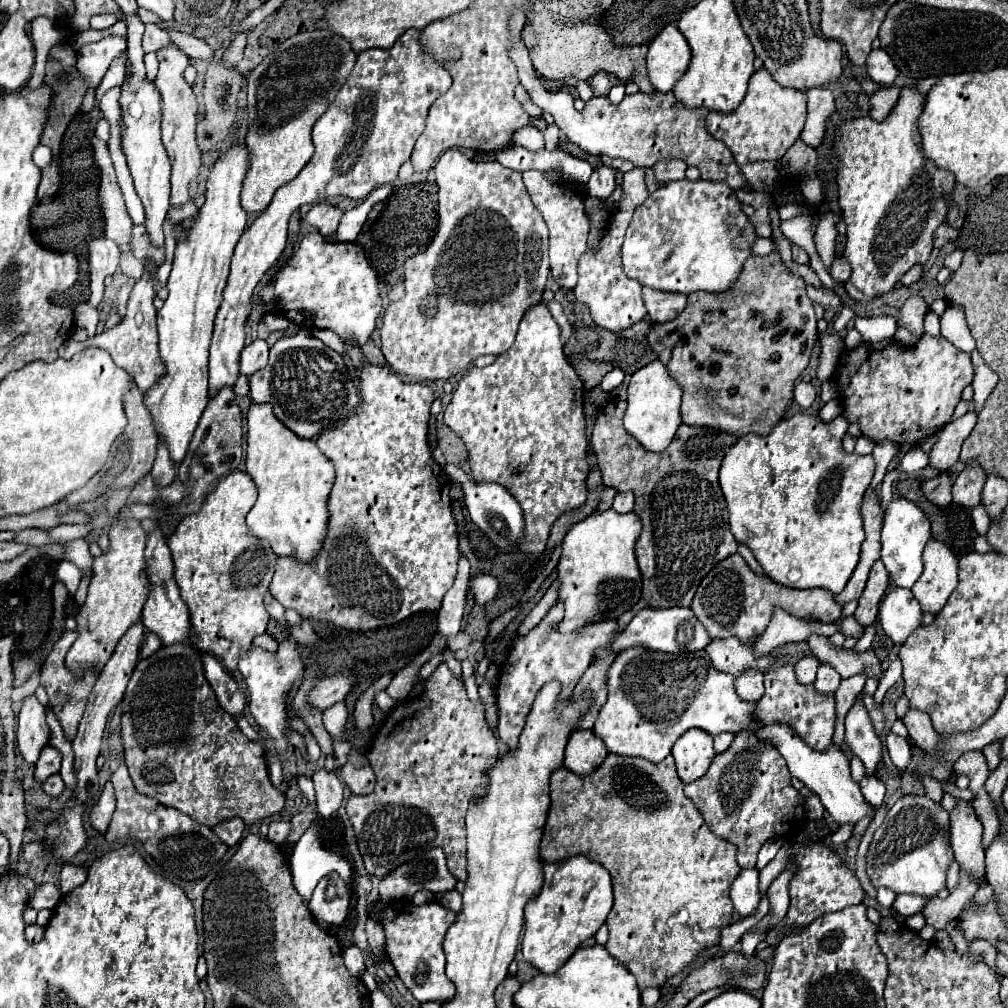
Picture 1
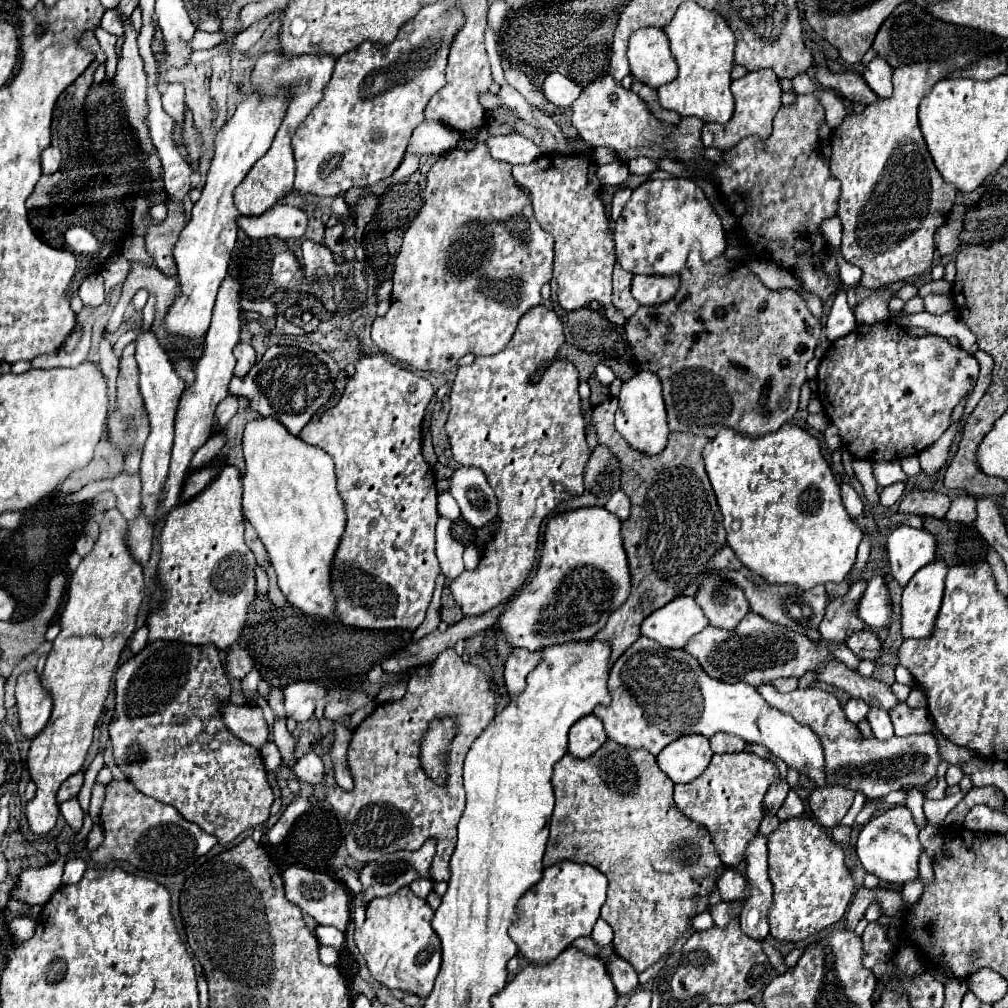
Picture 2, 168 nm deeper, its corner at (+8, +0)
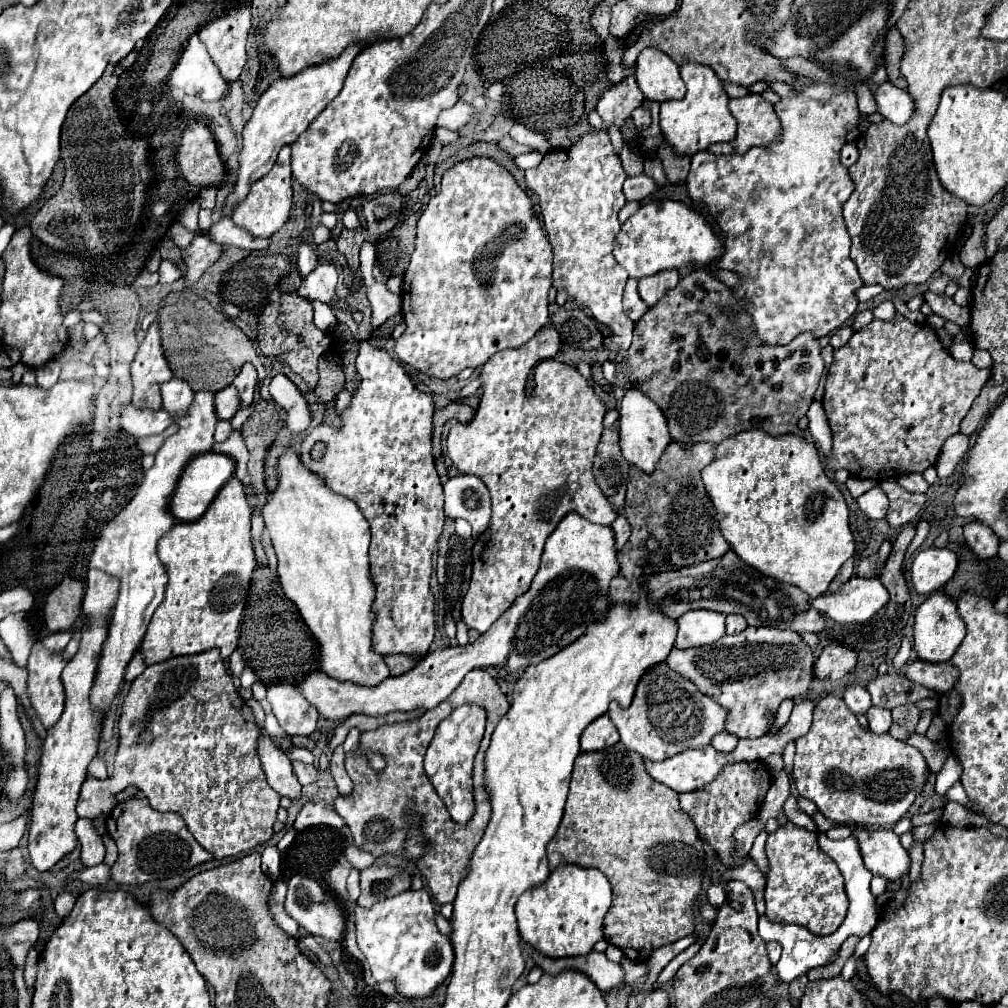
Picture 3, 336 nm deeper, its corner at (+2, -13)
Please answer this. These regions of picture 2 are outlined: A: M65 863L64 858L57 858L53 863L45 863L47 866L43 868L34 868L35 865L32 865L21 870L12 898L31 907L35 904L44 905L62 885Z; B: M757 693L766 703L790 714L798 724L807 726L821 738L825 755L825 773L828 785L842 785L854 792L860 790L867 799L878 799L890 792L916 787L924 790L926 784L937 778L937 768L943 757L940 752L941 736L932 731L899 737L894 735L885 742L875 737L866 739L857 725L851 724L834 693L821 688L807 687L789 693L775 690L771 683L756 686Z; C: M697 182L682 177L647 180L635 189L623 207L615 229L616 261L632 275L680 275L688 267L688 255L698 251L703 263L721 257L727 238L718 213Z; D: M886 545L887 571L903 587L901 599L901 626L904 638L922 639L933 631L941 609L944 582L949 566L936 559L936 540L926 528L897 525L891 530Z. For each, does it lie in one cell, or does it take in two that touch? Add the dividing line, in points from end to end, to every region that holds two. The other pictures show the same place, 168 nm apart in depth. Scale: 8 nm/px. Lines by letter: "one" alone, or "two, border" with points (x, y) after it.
A: one
B: one
C: one
D: two, border (936, 559), (926, 563), (904, 587)

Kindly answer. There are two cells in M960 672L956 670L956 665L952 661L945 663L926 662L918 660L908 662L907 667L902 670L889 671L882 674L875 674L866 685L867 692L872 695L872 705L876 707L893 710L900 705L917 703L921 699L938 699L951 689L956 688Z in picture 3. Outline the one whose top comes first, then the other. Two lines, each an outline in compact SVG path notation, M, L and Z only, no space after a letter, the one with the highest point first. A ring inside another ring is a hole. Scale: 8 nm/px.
M918 660L908 662L905 667L908 680L914 681L925 688L943 694L956 688L956 682L960 677L960 672L956 670L956 665L952 661L945 663L926 662Z
M905 669L875 674L866 685L867 692L872 695L872 705L893 710L900 705L917 703L921 699L938 699L936 691L924 685L908 680Z

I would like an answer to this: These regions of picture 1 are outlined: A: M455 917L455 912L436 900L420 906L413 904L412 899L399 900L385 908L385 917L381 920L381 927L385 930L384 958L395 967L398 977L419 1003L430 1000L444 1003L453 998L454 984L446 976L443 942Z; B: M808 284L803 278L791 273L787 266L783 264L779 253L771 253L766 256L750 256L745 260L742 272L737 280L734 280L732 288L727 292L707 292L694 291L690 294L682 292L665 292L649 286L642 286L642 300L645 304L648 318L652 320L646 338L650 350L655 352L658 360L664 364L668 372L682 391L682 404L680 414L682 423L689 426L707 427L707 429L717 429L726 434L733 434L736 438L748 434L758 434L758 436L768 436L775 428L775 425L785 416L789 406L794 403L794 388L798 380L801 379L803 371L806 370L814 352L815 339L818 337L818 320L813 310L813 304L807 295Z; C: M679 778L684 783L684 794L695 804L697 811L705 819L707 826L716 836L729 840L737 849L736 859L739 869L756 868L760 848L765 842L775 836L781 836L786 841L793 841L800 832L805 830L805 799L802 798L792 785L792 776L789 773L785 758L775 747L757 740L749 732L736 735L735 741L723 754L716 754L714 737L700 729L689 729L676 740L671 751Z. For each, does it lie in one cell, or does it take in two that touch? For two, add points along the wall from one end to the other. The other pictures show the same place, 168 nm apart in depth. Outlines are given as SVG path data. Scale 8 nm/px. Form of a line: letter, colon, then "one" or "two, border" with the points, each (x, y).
A: one
B: two, border (688, 295), (684, 308), (679, 314), (672, 319), (652, 322)
C: two, border (716, 754), (700, 777), (684, 784)

